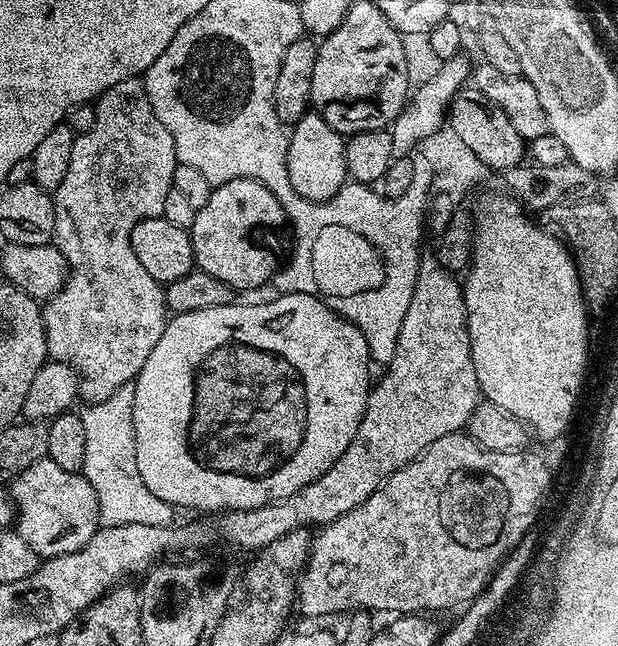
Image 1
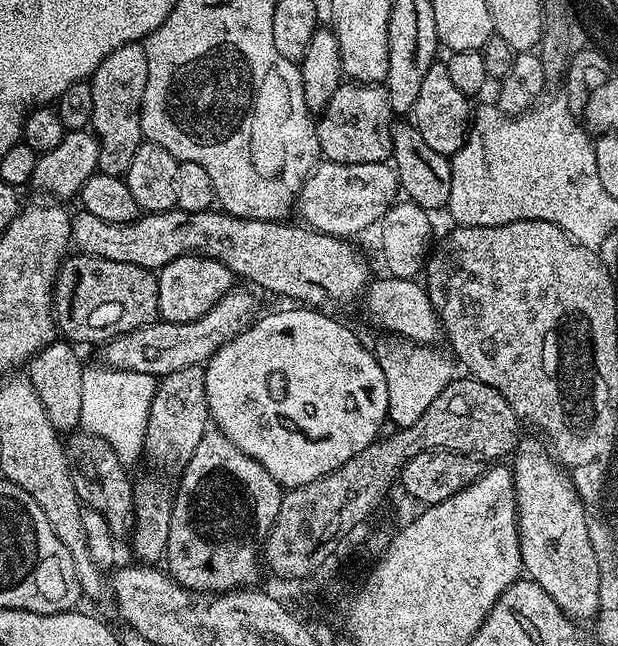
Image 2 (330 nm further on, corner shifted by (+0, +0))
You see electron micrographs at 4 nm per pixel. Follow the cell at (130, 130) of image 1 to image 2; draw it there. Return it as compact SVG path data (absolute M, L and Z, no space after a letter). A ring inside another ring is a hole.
M140 42L118 46L118 50L114 50L114 54L106 54L106 58L102 58L98 70L94 70L94 74L90 78L94 90L94 114L92 115L90 128L100 142L99 171L111 176L120 176L127 173L134 154L140 149L140 145L144 140L140 115L142 114L142 98L146 90L147 77L146 50L143 43Z

